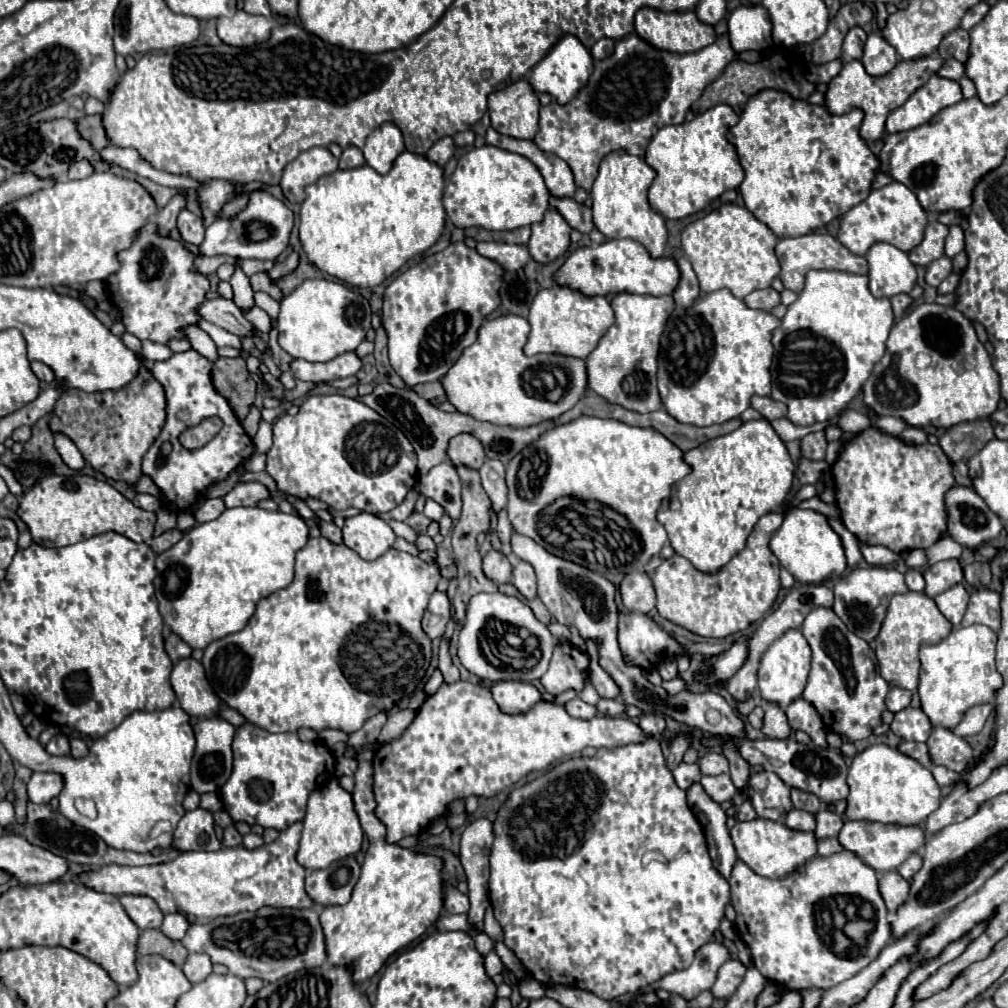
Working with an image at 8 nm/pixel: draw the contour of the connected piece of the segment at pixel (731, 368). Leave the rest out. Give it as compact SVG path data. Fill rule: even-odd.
M727 289L701 295L693 307L677 307L661 337L657 387L665 411L679 419L707 427L739 417L753 395L769 395L771 333L779 319L769 311L749 309Z

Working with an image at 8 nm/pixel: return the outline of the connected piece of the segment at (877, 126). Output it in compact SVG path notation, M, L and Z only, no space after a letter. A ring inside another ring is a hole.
M921 57L921 59L913 59L913 61L899 61L893 67L893 71L889 71L889 73L881 75L881 77L873 77L873 75L869 75L865 71L861 61L845 63L841 73L835 79L831 79L829 89L825 93L827 109L833 115L849 113L855 107L863 109L865 111L865 119L863 119L863 125L861 125L861 137L867 143L873 143L873 141L883 137L887 115L893 109L897 109L899 105L903 105L919 87L923 87L923 83L927 83L927 79L931 75L935 75L941 69L941 65L943 65L941 57Z

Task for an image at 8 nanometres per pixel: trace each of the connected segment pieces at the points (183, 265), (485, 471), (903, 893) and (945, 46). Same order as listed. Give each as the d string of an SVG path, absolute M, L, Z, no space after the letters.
M153 223L145 225L139 231L135 243L127 251L121 251L117 255L121 269L107 277L105 289L109 291L111 301L121 309L121 313L123 313L121 321L129 333L133 333L141 341L149 339L155 343L167 343L171 337L185 337L183 327L195 325L199 321L199 315L195 313L195 309L205 301L205 293L209 291L209 281L205 275L191 271L195 255L189 253L183 243L173 241L171 237L159 237L155 233L155 229L157 227Z
M487 459L483 467L479 469L483 489L493 501L493 511L497 513L499 509L505 507L507 503L507 485L505 485L505 467L497 459Z
M889 871L881 877L879 881L879 887L881 887L881 895L887 903L887 909L891 915L897 913L897 909L905 903L907 895L909 895L909 881L905 881L897 871Z
M957 27L955 31L951 31L943 37L937 51L943 59L945 59L945 53L947 53L947 55L953 55L957 61L965 63L967 61L967 47L969 47L969 33L965 29Z

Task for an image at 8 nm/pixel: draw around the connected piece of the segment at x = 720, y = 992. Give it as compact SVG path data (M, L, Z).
M735 959L725 961L725 963L719 967L715 985L711 987L713 995L715 995L715 997L729 999L729 997L735 993L735 989L739 987L739 983L743 981L743 975L745 975L745 965L743 965L741 961L735 961Z

